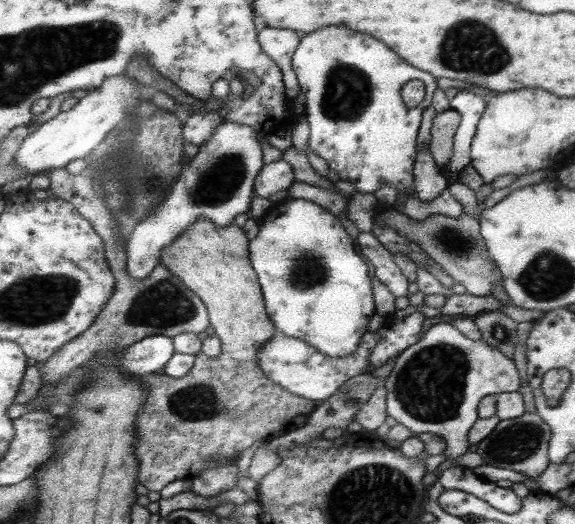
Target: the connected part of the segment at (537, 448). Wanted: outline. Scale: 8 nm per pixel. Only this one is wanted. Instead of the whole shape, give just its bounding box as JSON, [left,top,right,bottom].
[476,411,551,477]

